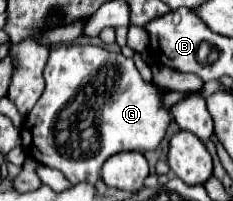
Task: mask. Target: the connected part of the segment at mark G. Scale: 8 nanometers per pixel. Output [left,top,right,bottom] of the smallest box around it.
[21,44,171,184]

